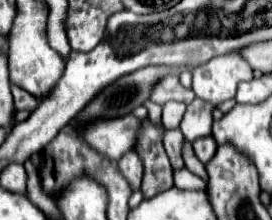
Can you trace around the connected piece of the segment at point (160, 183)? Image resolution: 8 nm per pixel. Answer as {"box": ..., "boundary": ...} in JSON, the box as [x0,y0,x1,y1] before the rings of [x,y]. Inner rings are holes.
{"box":[133,119,173,199],"boundary":[[[141,119],[145,127],[141,127],[141,135],[137,135],[137,147],[133,151],[143,161],[143,183],[141,193],[145,199],[171,189],[173,187],[173,169],[169,165],[169,157],[163,149],[163,125],[155,125],[149,119]]]}

